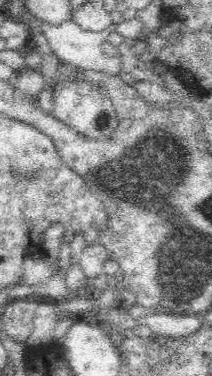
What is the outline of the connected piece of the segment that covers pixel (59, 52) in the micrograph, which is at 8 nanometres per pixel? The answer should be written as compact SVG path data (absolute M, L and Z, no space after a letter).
M73 20L65 21L61 25L49 25L37 21L37 27L41 29L45 35L51 51L57 55L57 59L62 62L67 62L77 69L83 68L93 71L102 71L107 73L107 76L121 76L125 69L121 62L121 54L115 54L113 57L107 56L101 48L107 43L106 37L110 34L108 30L103 31L87 31L82 29L78 23Z

